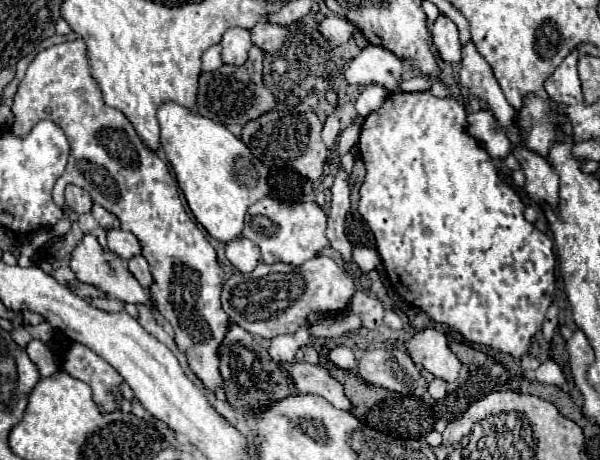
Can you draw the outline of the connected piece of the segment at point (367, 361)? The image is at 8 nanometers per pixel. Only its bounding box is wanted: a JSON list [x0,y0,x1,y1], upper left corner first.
[357,349,427,397]

